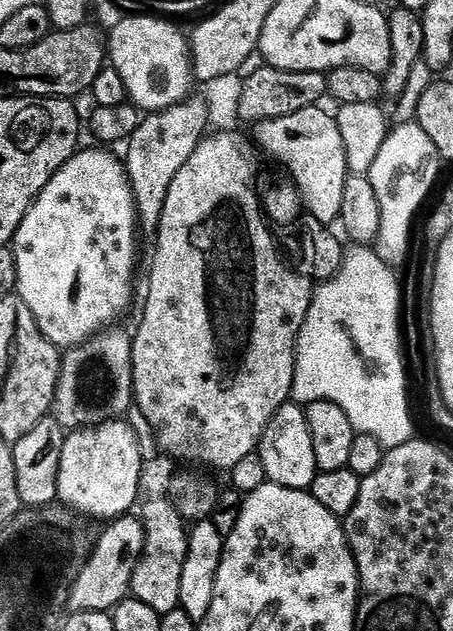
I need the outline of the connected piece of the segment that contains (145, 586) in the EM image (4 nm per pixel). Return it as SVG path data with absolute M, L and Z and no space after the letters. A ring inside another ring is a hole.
M162 497L152 498L140 511L146 529L146 546L135 565L130 583L130 593L135 599L140 603L148 603L152 611L160 614L180 606L180 575L184 571L184 559L188 555L190 542L187 522L182 519L173 501Z

